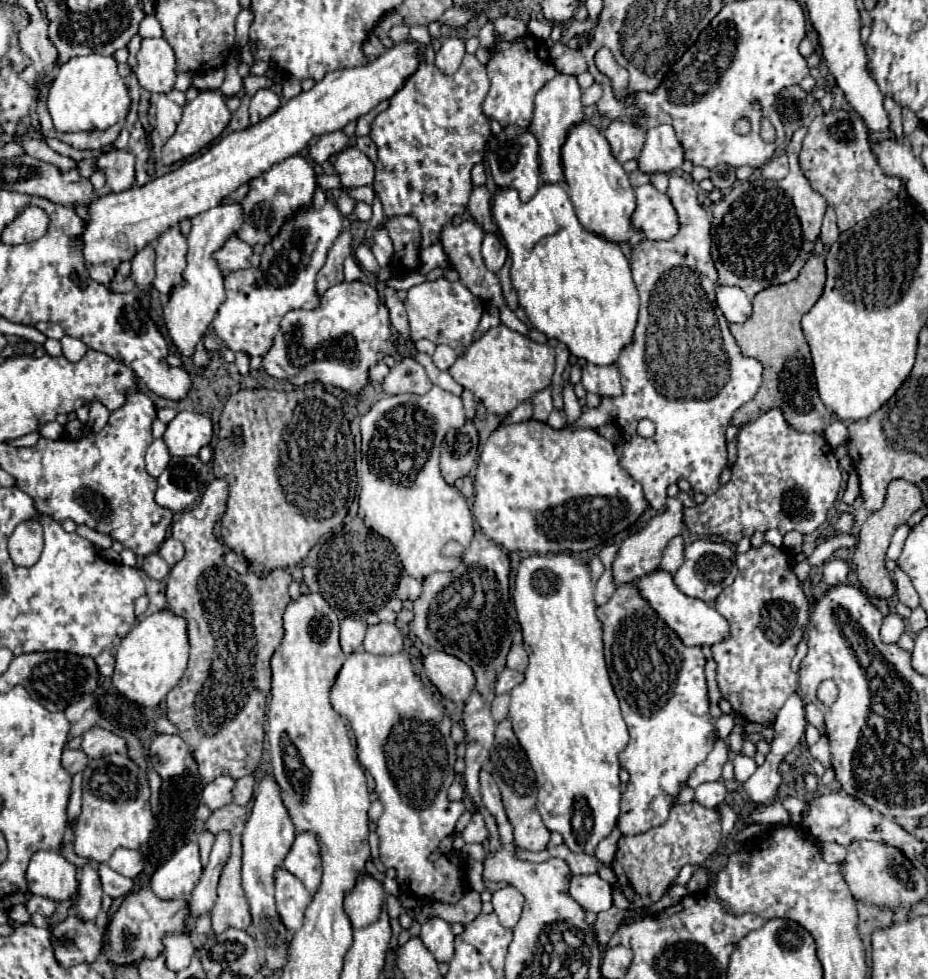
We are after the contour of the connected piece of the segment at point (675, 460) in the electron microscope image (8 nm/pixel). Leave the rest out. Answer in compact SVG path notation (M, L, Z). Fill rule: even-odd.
M670 173L670 185L668 185L668 191L666 191L666 193L668 193L668 197L670 197L674 209L678 211L680 231L678 231L672 239L668 239L668 241L652 241L652 245L642 245L642 241L640 241L640 243L636 243L634 249L632 249L632 275L634 275L634 283L636 283L638 293L640 293L640 317L638 317L638 327L636 327L636 331L634 331L634 341L632 341L632 345L630 345L630 347L624 347L622 353L620 353L620 359L618 359L618 367L620 367L620 375L622 375L622 389L624 389L624 393L622 393L620 397L614 397L614 399L604 397L598 409L586 409L578 421L566 425L566 427L572 429L572 431L574 431L574 429L596 429L596 427L602 427L604 423L608 423L608 421L612 421L614 425L618 425L618 427L622 429L622 433L624 433L624 439L626 439L626 441L624 441L622 455L620 455L620 467L622 467L624 471L628 471L628 473L642 485L644 495L646 495L650 507L654 507L658 513L666 511L666 501L668 501L668 493L666 493L666 491L668 491L668 487L670 487L670 485L676 485L680 479L686 479L686 481L692 485L692 491L694 491L694 493L704 493L704 495L712 495L714 491L718 491L718 489L722 487L722 483L720 483L722 471L724 471L724 469L730 469L728 451L726 451L726 427L730 425L732 415L734 415L744 403L748 403L748 401L756 395L756 391L758 391L758 387L760 387L760 383L762 383L762 363L760 363L758 359L754 359L754 357L746 357L746 355L740 351L740 347L736 345L736 341L734 341L734 337L732 337L732 333L730 333L730 329L728 329L726 317L724 317L722 311L716 307L714 289L716 289L716 283L718 283L718 281L716 281L716 269L714 269L714 263L712 263L712 257L710 257L710 245L712 245L712 239L710 239L710 215L700 207L694 185L692 185L686 177L682 177L680 173ZM640 419L650 419L650 421L654 421L654 425L656 425L656 435L654 435L652 439L638 437L636 425L638 425Z

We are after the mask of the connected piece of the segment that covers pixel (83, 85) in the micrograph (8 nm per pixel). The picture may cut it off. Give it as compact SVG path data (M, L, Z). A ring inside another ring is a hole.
M94 53L86 57L74 57L60 65L54 83L50 85L46 105L54 127L62 133L104 131L116 123L124 123L130 111L130 91L124 79L118 75L116 59Z

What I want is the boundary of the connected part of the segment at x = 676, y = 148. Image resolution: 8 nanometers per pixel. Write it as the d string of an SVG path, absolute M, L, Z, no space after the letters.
M658 125L648 129L644 149L638 157L638 167L646 173L670 173L684 163L684 147L676 137L672 125Z

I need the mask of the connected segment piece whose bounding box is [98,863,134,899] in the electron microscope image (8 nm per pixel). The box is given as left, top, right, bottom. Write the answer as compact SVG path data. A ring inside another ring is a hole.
M106 863L98 865L98 873L100 873L100 881L102 881L102 887L104 887L104 893L110 895L112 899L128 895L132 891L132 887L134 887L134 879L118 875Z

